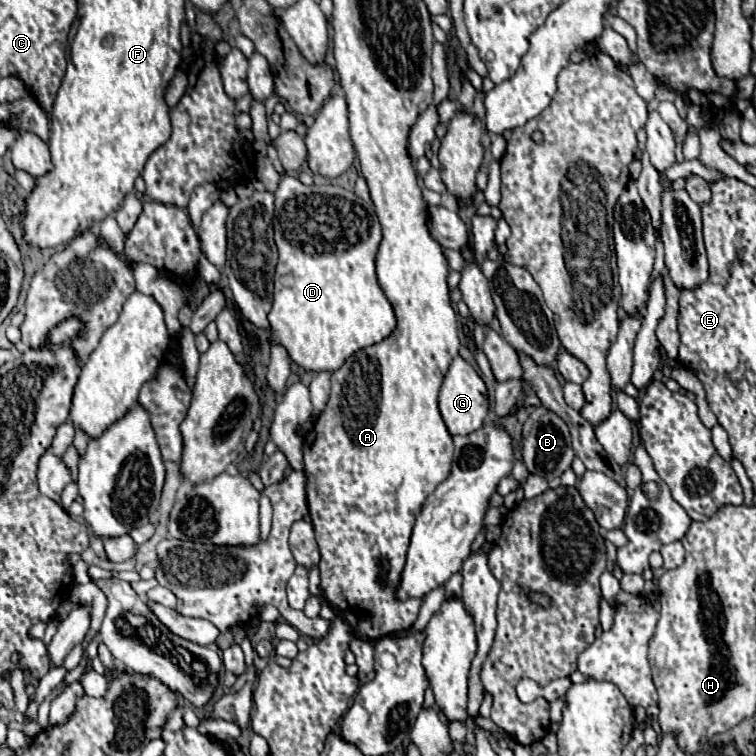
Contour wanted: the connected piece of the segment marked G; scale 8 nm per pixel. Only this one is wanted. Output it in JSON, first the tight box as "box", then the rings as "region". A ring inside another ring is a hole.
{"box":[439,357,489,435],"region":[[[455,357],[443,379],[441,393],[439,393],[439,411],[443,415],[447,431],[451,435],[469,435],[477,431],[487,417],[487,405],[489,405],[487,387],[483,379],[477,375],[477,371],[467,361],[463,361],[461,357]]]}

